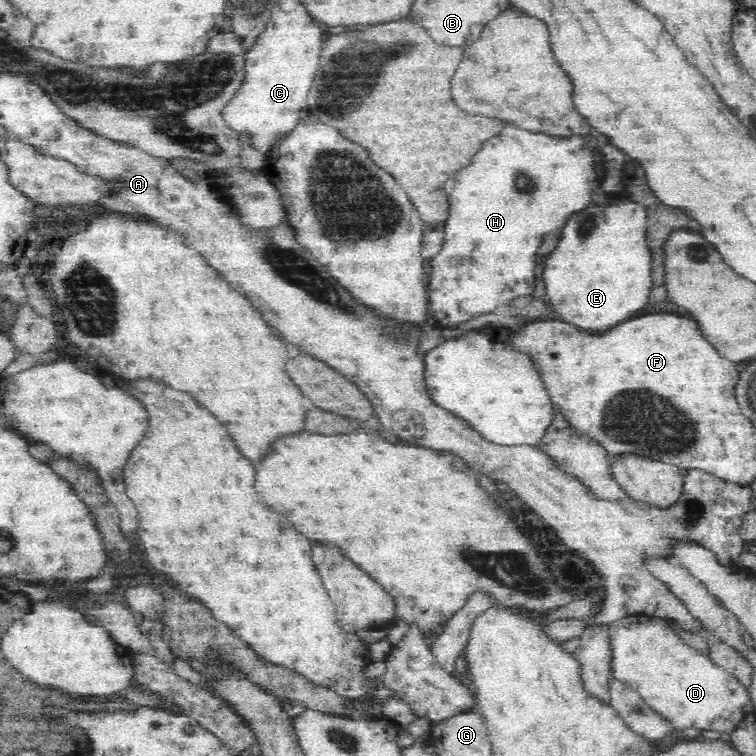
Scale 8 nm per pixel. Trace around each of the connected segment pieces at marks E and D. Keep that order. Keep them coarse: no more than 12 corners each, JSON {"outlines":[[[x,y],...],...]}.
{"outlines":[[[645,207],[572,214],[546,260],[562,320],[604,332],[652,288]],[[668,620],[610,624],[612,676],[674,732],[731,735],[748,688]]]}

